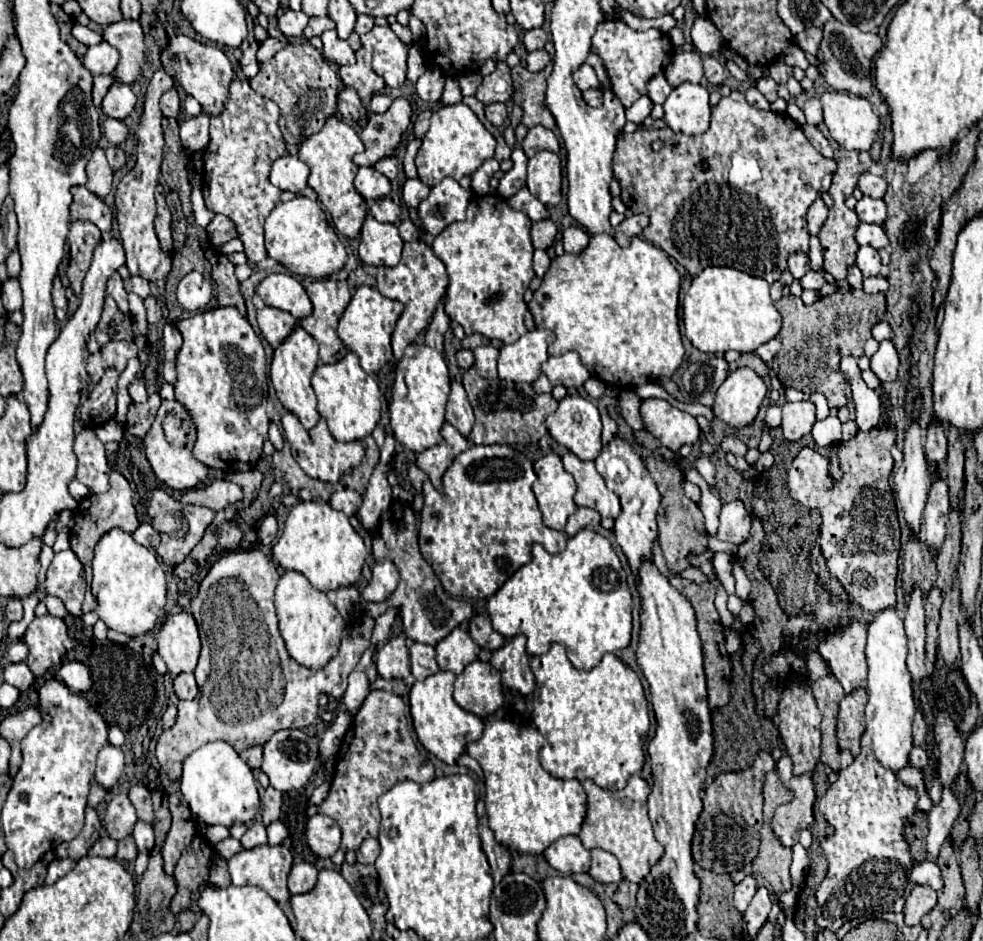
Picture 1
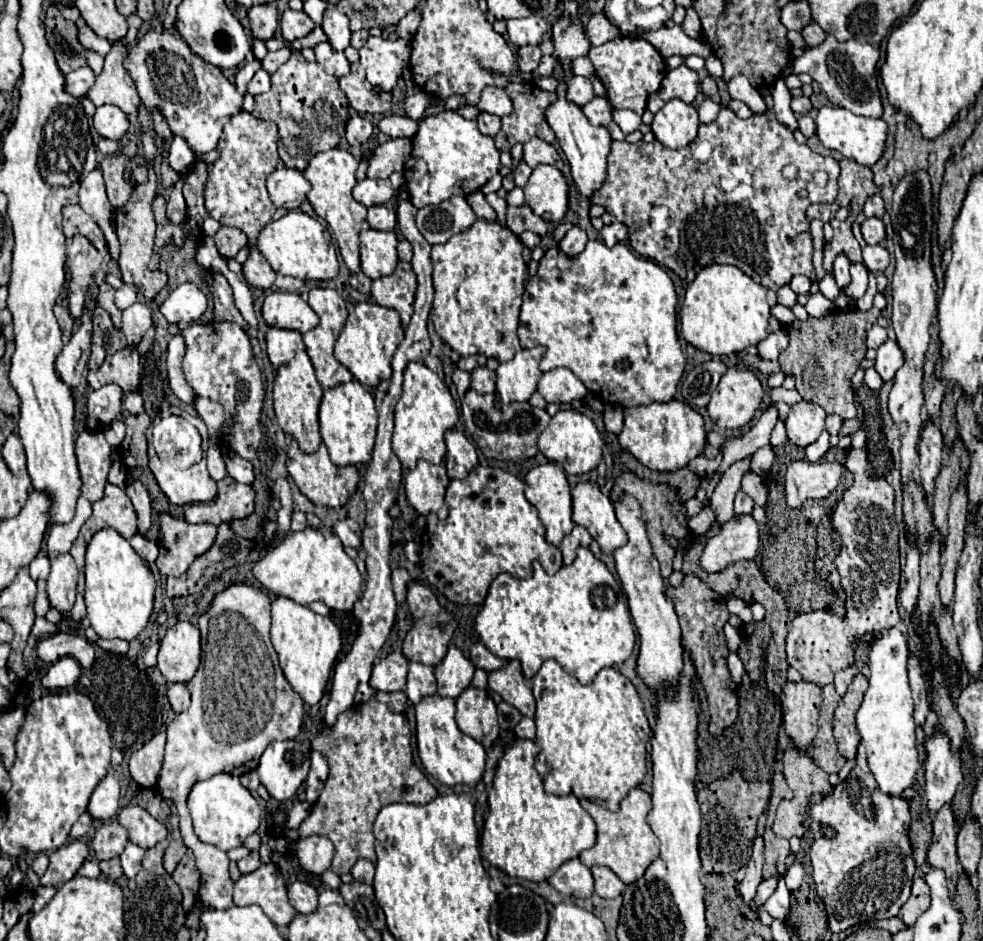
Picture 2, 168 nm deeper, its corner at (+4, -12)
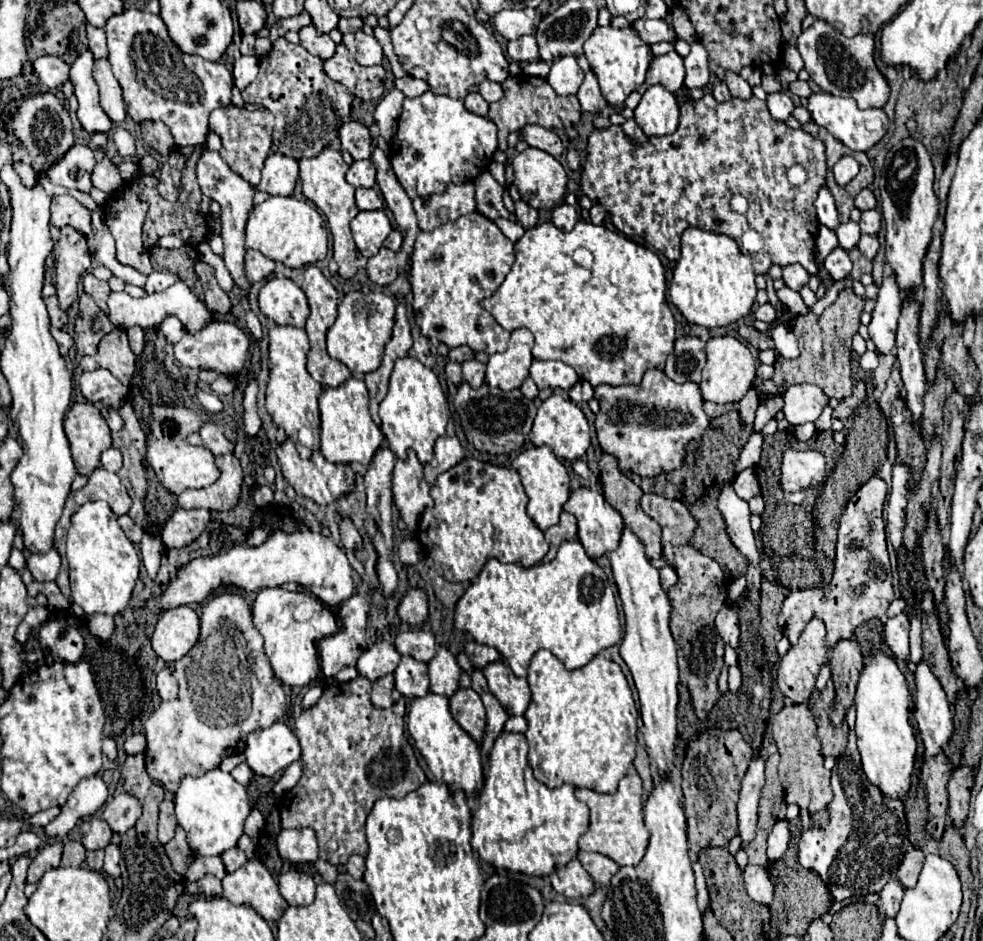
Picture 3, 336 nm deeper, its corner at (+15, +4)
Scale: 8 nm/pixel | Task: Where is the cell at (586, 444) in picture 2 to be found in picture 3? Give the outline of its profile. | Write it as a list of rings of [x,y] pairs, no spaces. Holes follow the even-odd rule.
[[[553,394],[539,406],[539,412],[533,422],[533,430],[531,430],[529,438],[535,446],[543,446],[543,444],[549,446],[559,460],[573,462],[573,460],[581,458],[585,454],[585,450],[589,448],[589,424],[587,424],[585,414],[573,400],[563,400],[561,396]]]

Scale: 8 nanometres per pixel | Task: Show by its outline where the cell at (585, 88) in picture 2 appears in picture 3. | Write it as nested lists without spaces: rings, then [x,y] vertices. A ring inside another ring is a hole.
[[[563,56],[553,62],[547,82],[559,96],[569,96],[579,90],[583,82],[583,70],[573,56]]]

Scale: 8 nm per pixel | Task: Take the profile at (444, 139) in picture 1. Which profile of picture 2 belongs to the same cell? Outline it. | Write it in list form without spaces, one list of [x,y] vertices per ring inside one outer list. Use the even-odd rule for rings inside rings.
[[[444,110],[438,116],[424,118],[416,136],[414,152],[406,162],[406,184],[410,202],[416,208],[428,204],[440,204],[450,196],[468,196],[482,188],[492,176],[500,172],[500,152],[490,136],[484,136],[476,120],[466,120],[452,110]]]

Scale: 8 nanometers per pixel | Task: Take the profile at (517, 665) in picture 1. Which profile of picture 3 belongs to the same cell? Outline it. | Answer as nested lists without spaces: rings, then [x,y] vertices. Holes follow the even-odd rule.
[[[503,660],[485,666],[483,674],[489,682],[491,694],[501,702],[505,712],[509,716],[523,716],[531,700],[531,690],[527,680],[517,678]]]

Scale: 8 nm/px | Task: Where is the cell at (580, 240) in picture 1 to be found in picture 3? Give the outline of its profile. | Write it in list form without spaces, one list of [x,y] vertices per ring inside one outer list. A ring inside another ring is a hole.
[[[559,204],[559,206],[553,208],[553,224],[559,230],[569,232],[577,224],[577,220],[579,220],[579,216],[577,216],[575,206],[571,206],[571,204]]]

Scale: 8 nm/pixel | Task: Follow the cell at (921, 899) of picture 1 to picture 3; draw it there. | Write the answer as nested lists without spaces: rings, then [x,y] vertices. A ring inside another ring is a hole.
[[[913,848],[905,854],[905,858],[899,866],[899,872],[897,872],[897,878],[905,888],[913,888],[917,884],[919,872],[923,868],[923,860],[925,860],[925,854],[919,848]]]

